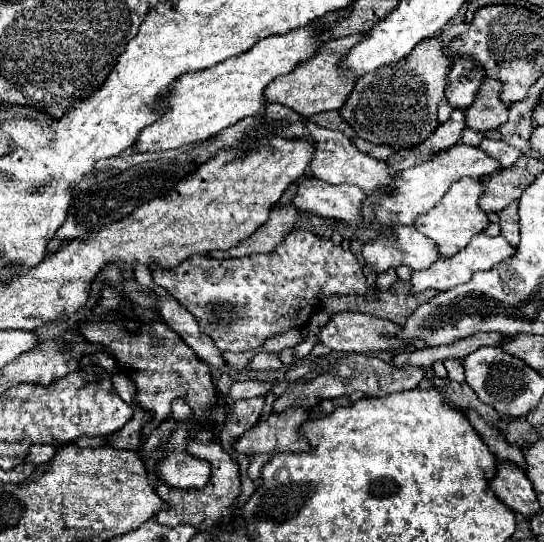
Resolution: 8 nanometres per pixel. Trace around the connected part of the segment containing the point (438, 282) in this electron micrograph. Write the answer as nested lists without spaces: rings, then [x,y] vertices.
[[[478,233],[474,235],[474,239],[462,249],[458,251],[458,255],[454,257],[448,257],[448,259],[438,259],[436,263],[430,265],[430,269],[422,269],[422,271],[414,271],[412,273],[412,289],[410,293],[412,295],[418,295],[422,291],[428,291],[428,289],[436,289],[436,291],[448,291],[456,285],[462,285],[462,283],[468,283],[470,277],[476,273],[476,271],[488,271],[492,269],[494,265],[510,259],[512,255],[516,253],[516,247],[512,247],[504,237],[488,237],[484,233]]]

